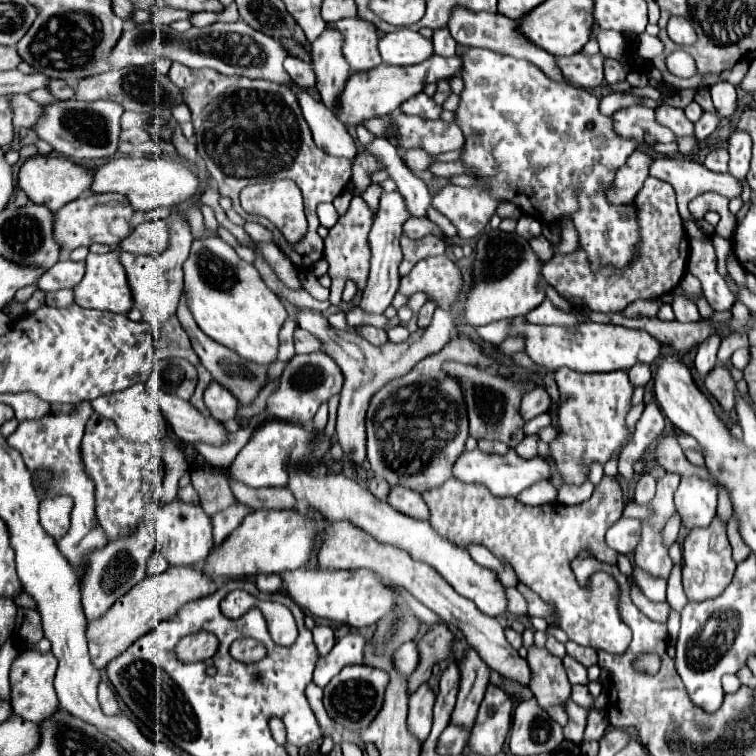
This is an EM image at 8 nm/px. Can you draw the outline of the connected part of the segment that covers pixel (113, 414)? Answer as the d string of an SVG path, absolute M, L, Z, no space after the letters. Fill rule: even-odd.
M138 383L124 391L94 399L92 407L98 415L116 421L122 437L130 437L130 441L150 441L168 435L168 425L160 409L148 405L152 401L146 395L144 383Z

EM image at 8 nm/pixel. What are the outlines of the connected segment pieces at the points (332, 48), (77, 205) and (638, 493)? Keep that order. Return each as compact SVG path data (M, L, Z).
M326 27L324 33L310 45L312 51L312 69L318 77L318 91L322 95L322 103L326 107L334 107L338 99L338 91L346 85L346 77L350 77L348 61L342 57L344 37L334 27Z
M88 193L84 197L78 197L58 209L54 213L54 239L60 245L62 251L70 253L78 247L90 247L92 243L104 243L110 247L116 247L118 241L122 241L126 235L130 235L132 229L126 229L130 225L130 217L134 211L130 211L130 205L122 201L122 197L94 197L94 193Z
M642 473L640 479L636 481L636 489L634 489L634 501L636 503L646 503L654 497L656 493L656 481L650 473Z

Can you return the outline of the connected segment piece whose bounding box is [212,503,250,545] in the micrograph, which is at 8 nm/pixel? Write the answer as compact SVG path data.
M234 503L232 507L212 515L212 527L214 527L214 545L220 545L250 513L250 509L242 503Z

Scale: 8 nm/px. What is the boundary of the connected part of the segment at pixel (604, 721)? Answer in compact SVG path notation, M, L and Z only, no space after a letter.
M590 709L588 725L586 725L586 733L584 733L584 741L600 739L602 733L608 729L608 725L610 725L610 721L608 721L606 709Z

